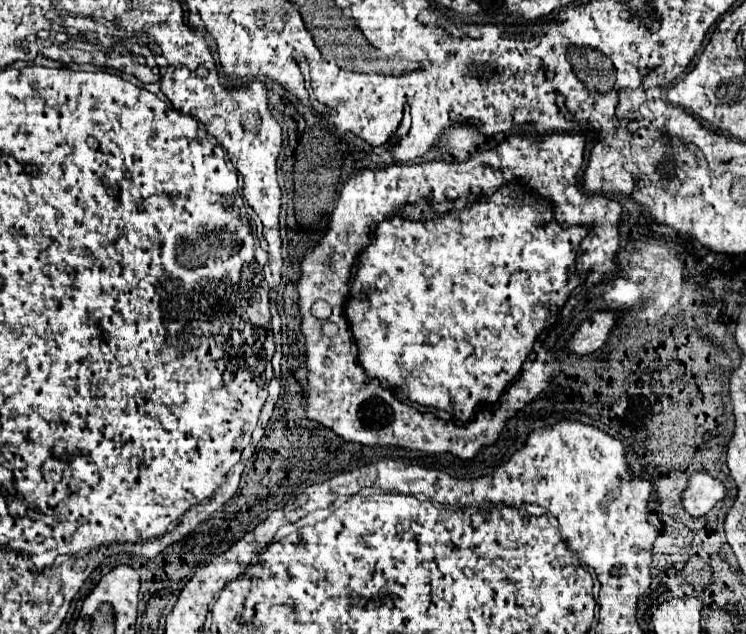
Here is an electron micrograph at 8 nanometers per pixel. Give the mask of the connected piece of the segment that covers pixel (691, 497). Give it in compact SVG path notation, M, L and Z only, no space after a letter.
M695 473L683 493L683 505L693 517L701 517L723 501L725 493L727 489L719 479L707 473Z

